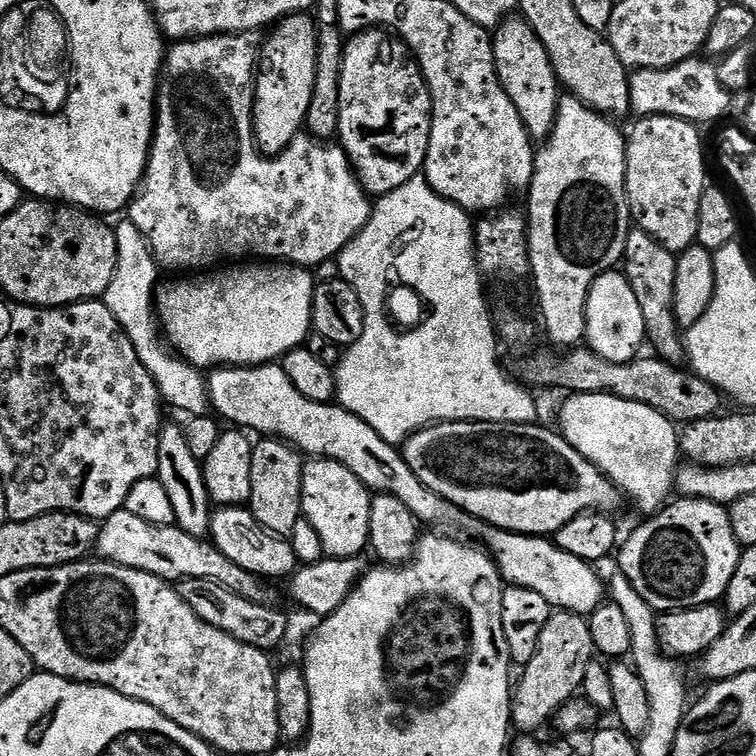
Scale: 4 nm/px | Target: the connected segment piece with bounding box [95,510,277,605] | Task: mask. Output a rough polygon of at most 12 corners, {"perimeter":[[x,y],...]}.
{"perimeter":[[121,510],[100,524],[99,559],[169,582],[202,578],[277,603],[264,577],[211,539]]}

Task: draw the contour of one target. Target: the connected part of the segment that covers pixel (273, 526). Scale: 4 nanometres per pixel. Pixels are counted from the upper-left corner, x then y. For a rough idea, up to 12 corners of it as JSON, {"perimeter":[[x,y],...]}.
{"perimeter":[[286,440],[252,445],[254,518],[291,537],[306,460]]}

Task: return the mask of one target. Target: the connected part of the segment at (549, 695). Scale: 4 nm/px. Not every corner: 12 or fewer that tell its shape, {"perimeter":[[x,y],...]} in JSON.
{"perimeter":[[553,611],[523,665],[512,728],[536,734],[583,689],[588,616]]}

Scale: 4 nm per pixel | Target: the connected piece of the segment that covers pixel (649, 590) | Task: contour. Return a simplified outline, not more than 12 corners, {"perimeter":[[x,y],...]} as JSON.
{"perimeter":[[676,498],[619,545],[653,612],[723,601],[727,507]]}

